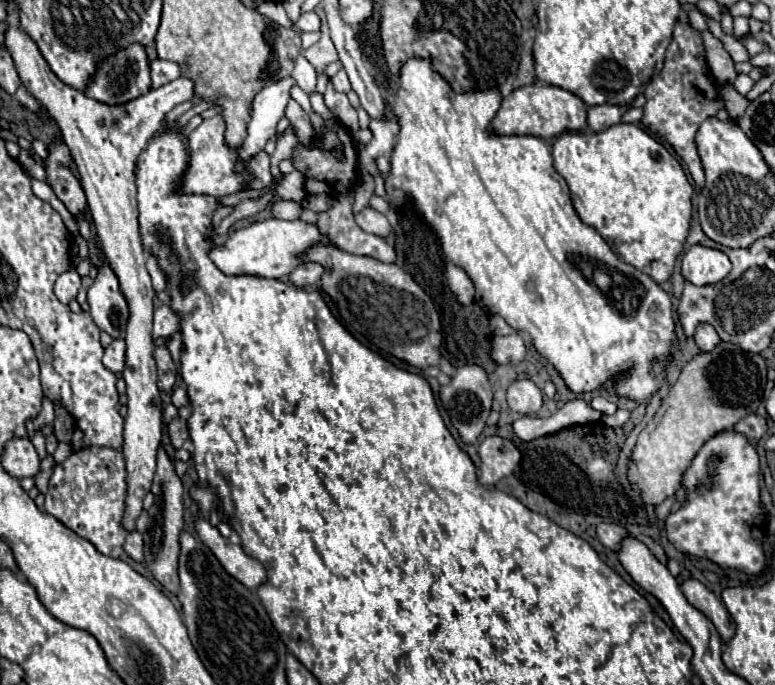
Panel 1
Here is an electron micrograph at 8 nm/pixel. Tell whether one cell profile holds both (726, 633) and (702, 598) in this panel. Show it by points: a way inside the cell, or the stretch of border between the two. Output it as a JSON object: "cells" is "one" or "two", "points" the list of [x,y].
{"cells":"one","points":[[714,615]]}

